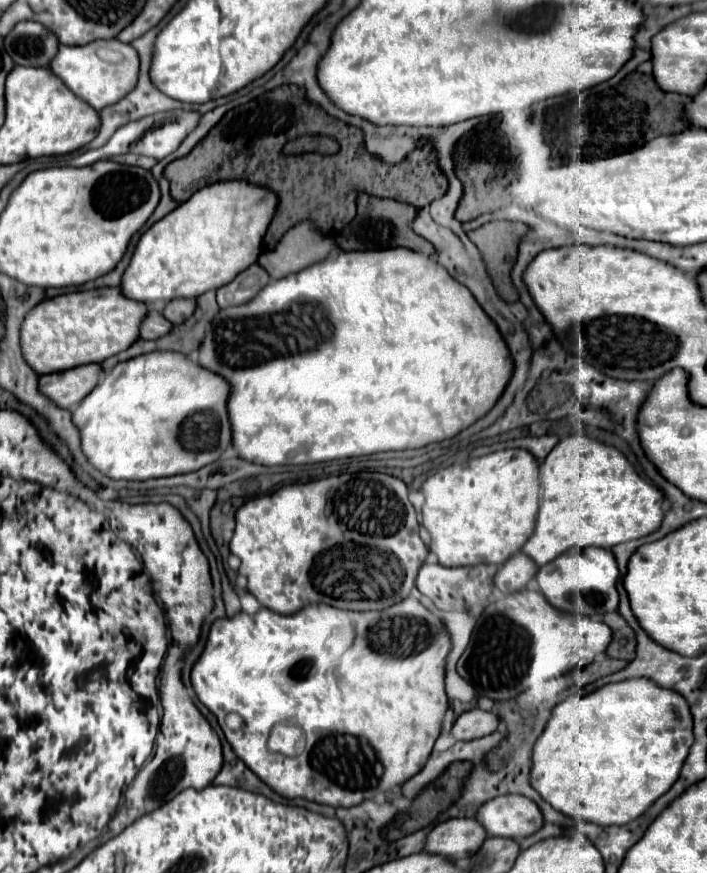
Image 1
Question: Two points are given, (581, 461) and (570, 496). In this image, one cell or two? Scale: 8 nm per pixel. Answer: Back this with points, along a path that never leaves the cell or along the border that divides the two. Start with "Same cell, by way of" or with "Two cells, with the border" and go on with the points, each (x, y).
Same cell, by way of (575, 465)

